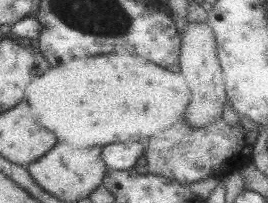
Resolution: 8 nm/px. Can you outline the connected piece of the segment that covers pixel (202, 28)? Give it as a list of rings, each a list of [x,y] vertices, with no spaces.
[[[187,22],[184,32],[180,36],[180,55],[177,65],[189,88],[190,100],[183,116],[184,122],[190,127],[211,125],[221,116],[221,111],[223,111],[226,91],[224,90],[222,69],[216,55],[217,46],[215,45],[214,35],[206,22]]]

